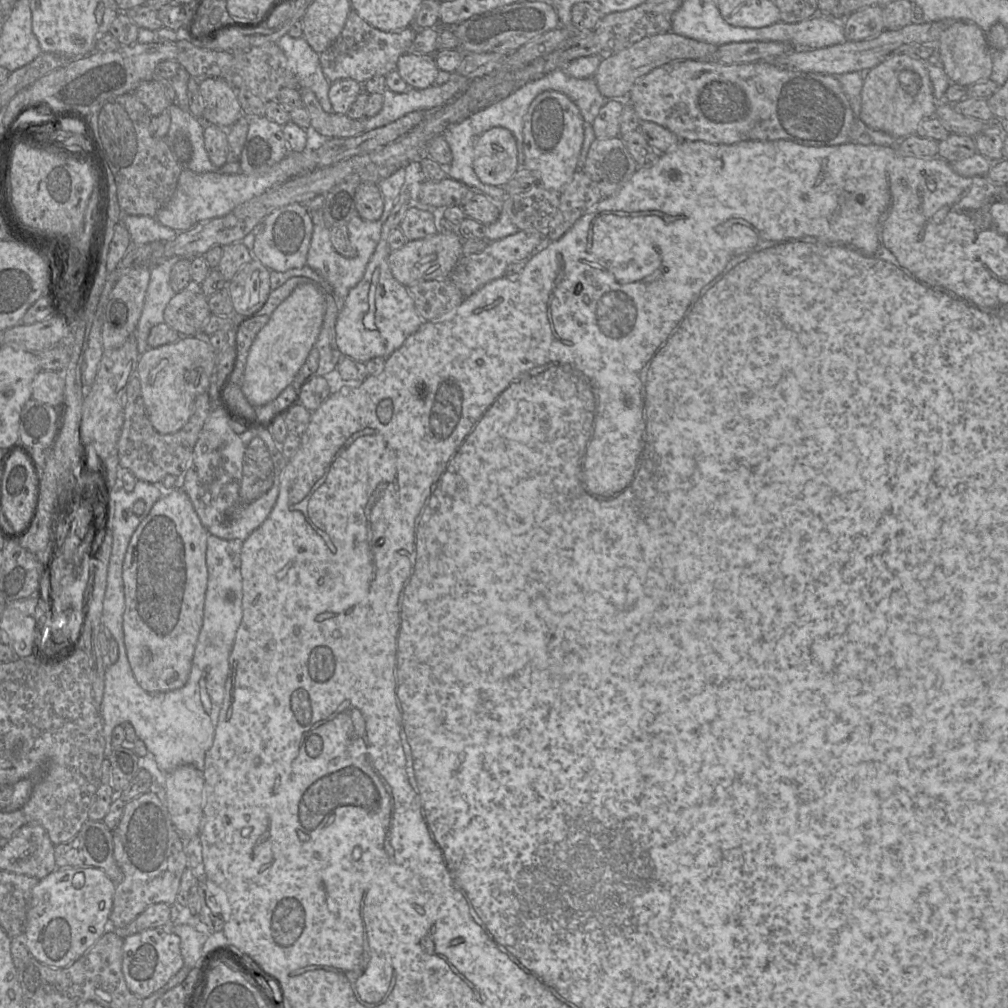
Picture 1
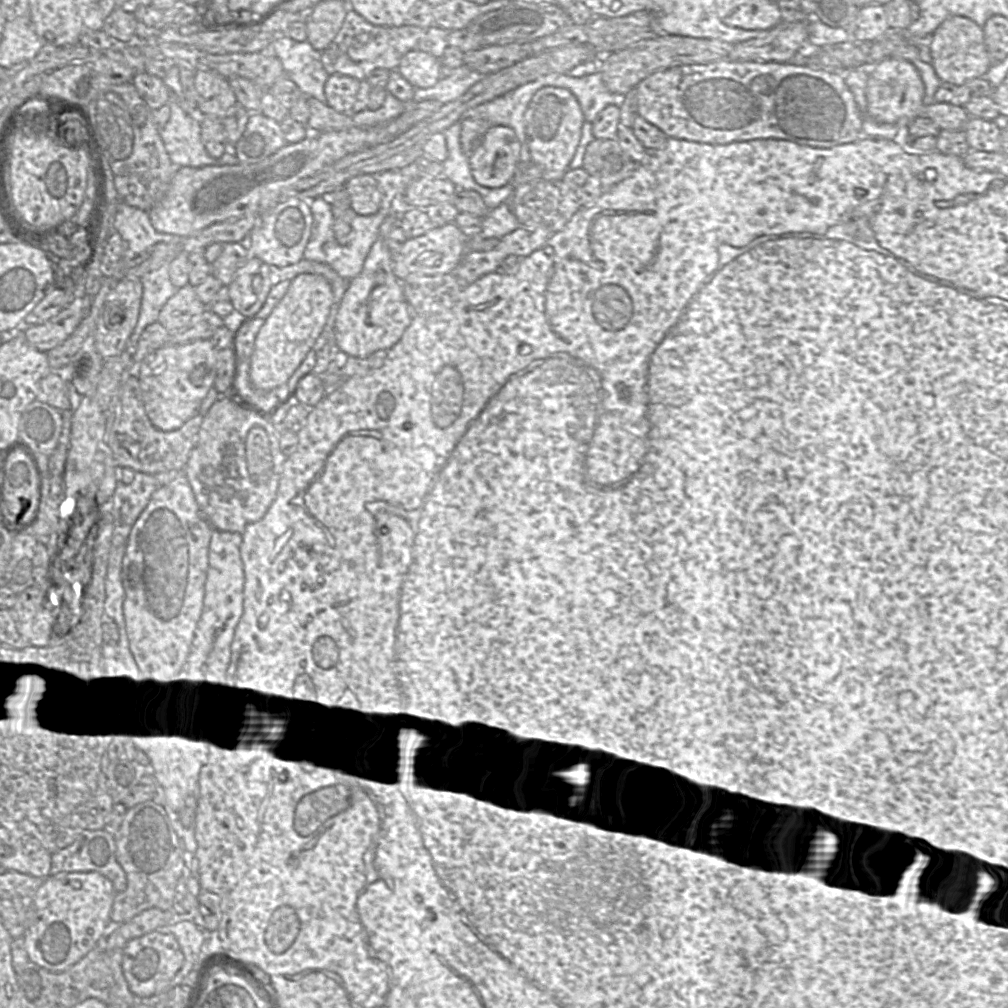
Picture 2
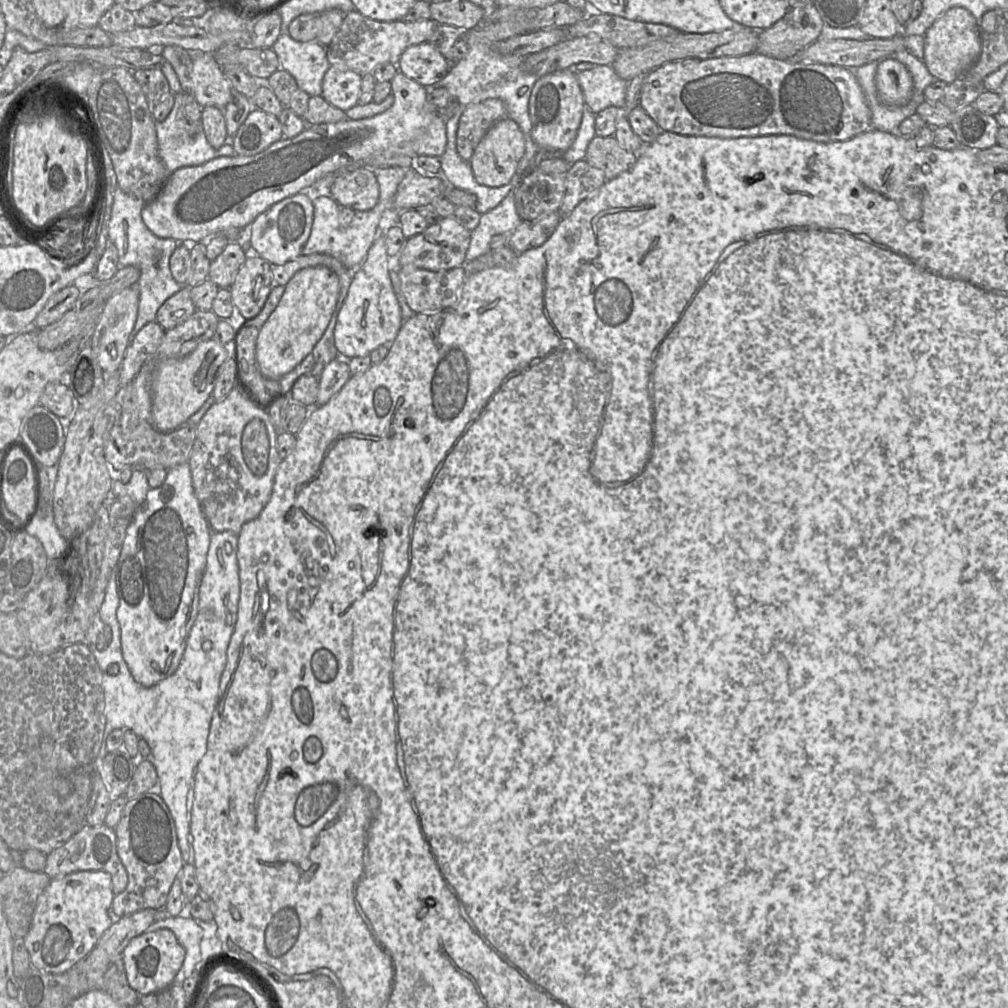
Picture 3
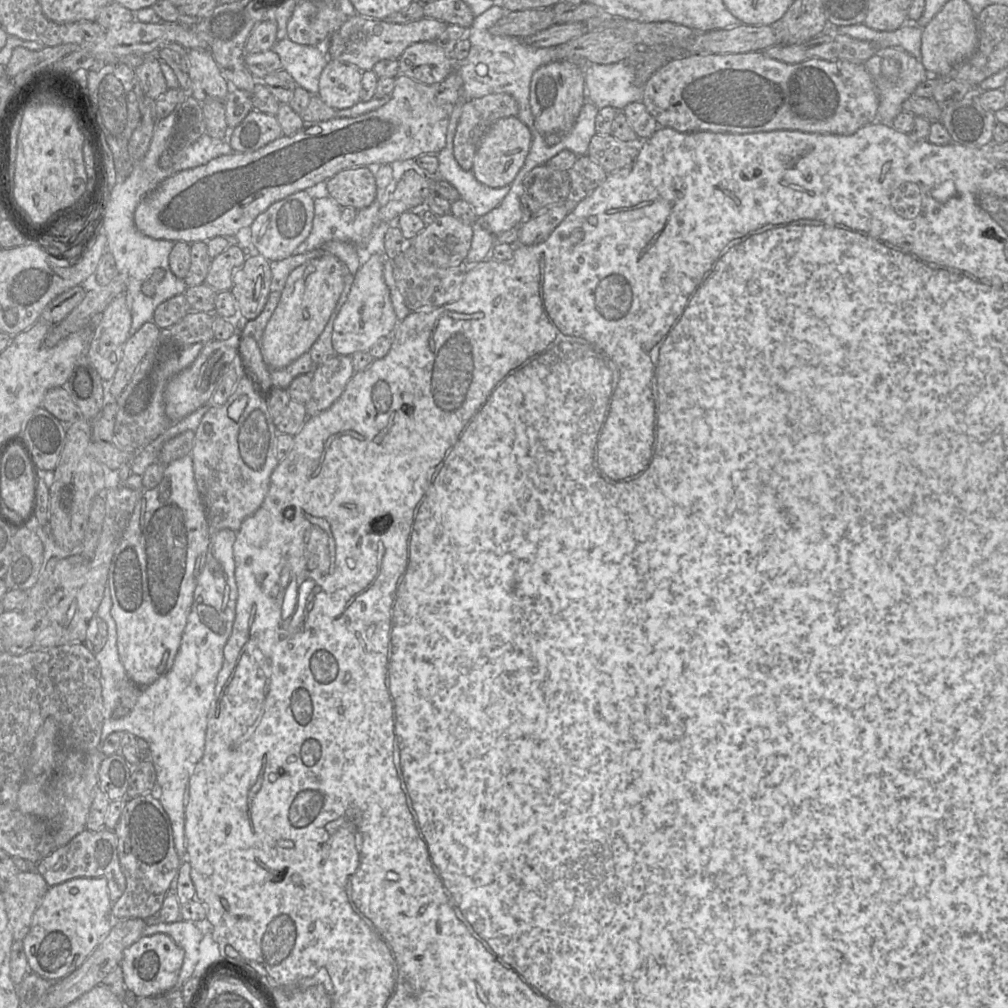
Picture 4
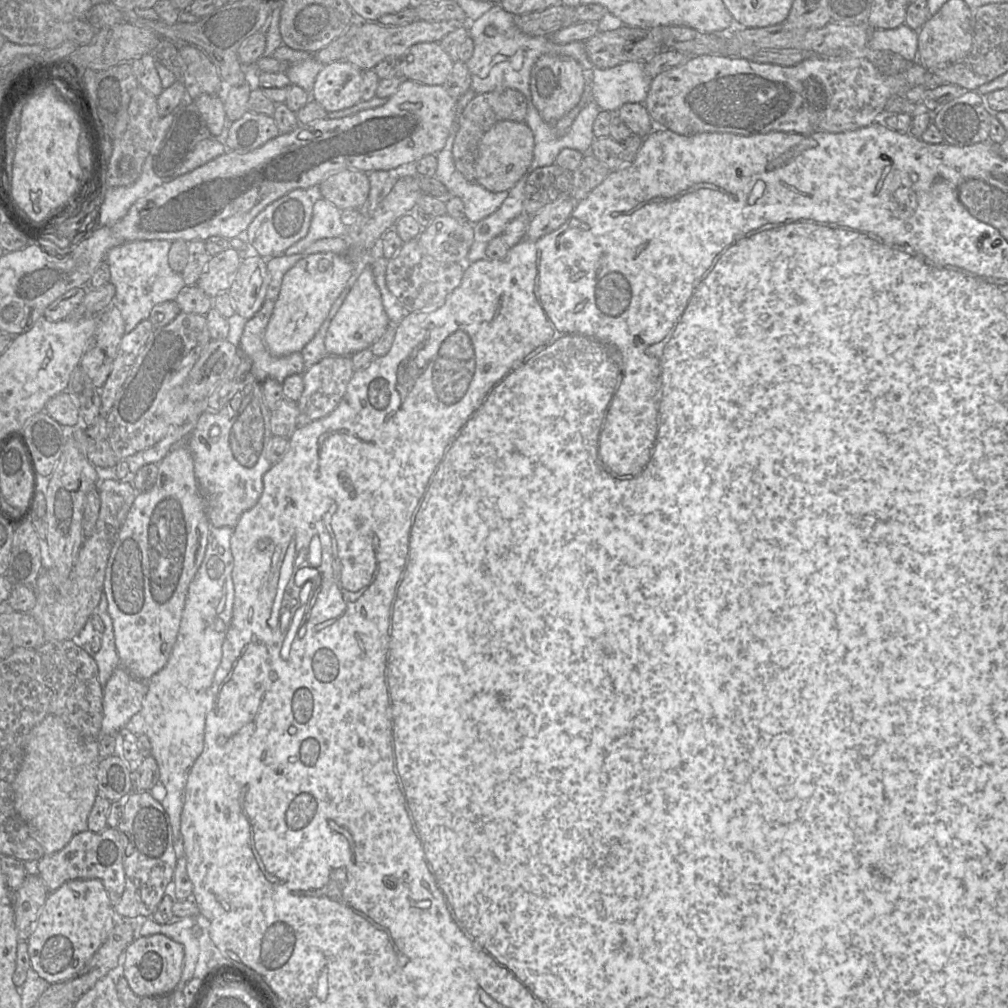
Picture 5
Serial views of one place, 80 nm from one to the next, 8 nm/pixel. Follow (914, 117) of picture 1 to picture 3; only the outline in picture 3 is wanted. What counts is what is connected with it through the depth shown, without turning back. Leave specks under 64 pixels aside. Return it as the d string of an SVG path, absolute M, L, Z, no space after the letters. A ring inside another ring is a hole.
M893 58L878 61L875 75L881 102L888 106L905 105L913 93L913 79L904 64Z

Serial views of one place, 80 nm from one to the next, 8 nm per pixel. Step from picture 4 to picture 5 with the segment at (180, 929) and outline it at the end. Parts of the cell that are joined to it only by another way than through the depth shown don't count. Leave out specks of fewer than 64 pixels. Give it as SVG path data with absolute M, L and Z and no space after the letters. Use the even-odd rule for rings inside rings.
M185 917L179 922L168 924L159 924L152 918L147 918L139 930L139 935L151 936L154 934L163 934L183 946L184 968L176 986L176 990L183 992L186 984L194 977L200 950L201 927L197 923L196 917Z

